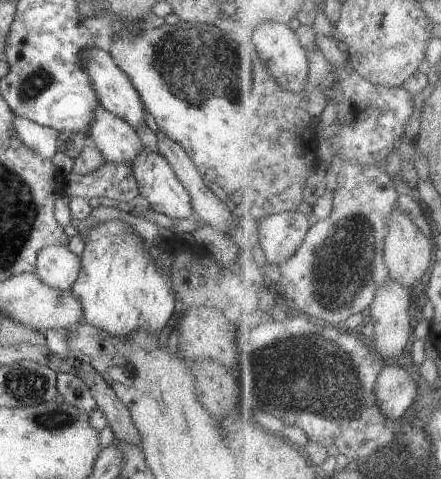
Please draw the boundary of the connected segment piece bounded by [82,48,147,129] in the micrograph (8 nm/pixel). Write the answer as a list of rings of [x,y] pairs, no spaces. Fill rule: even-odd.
[[[88,48],[84,54],[82,54],[82,64],[86,68],[86,72],[90,74],[90,80],[92,80],[92,86],[98,94],[98,102],[100,105],[111,114],[122,118],[125,122],[128,122],[130,126],[139,128],[142,124],[146,125],[144,120],[146,114],[144,114],[145,108],[143,107],[142,100],[138,95],[138,92],[132,86],[132,82],[128,79],[128,76],[116,66],[114,59],[108,52],[104,52],[99,48]]]

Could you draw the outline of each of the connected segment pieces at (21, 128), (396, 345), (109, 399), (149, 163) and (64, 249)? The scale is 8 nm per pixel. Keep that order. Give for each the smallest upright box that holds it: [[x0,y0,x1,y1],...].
[[14,116,58,159],[372,278,416,363],[74,360,142,447],[131,147,195,220],[37,246,81,290]]

